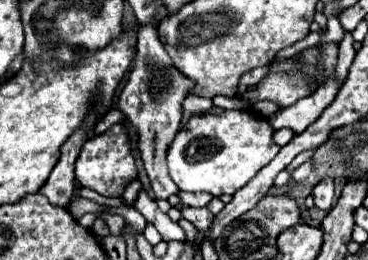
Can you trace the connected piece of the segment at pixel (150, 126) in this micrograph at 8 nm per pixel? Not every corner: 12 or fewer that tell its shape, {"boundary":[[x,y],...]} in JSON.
{"boundary":[[153,25],[117,107],[135,129],[157,199],[179,191],[167,149],[195,83],[175,69]]}

